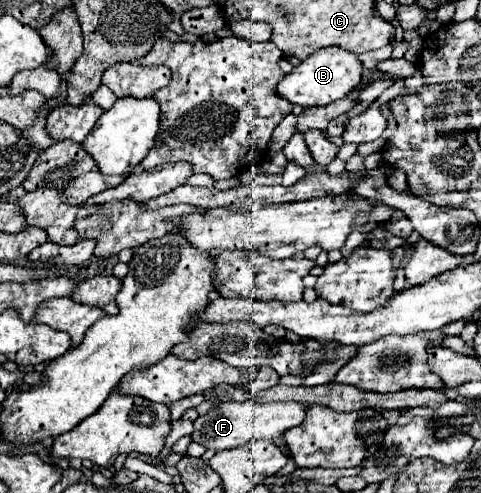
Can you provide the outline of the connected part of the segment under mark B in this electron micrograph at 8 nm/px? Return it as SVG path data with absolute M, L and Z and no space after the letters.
M329 46L329 48L321 48L313 52L299 66L295 66L281 80L281 84L277 86L277 92L281 92L281 96L285 96L289 102L301 104L305 108L325 106L345 98L351 90L355 90L361 84L361 72L363 72L363 64L355 52L339 48L339 46Z

